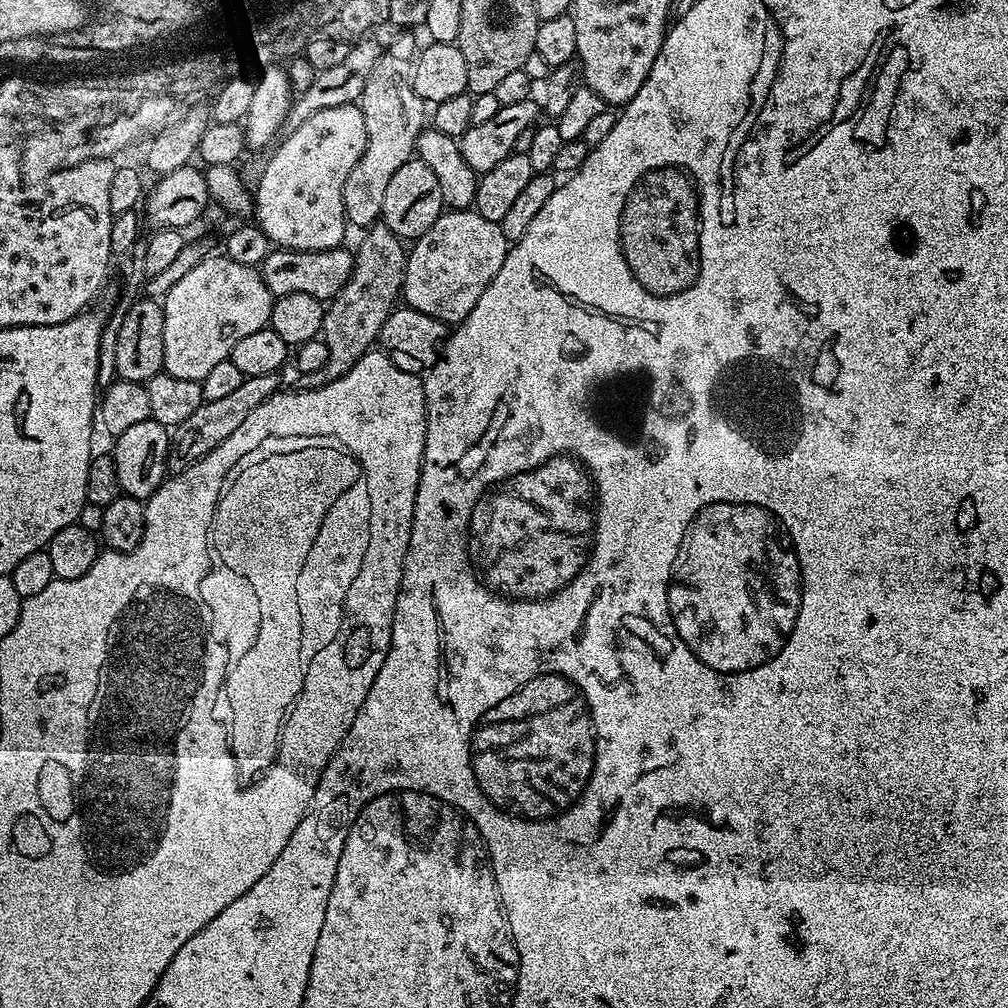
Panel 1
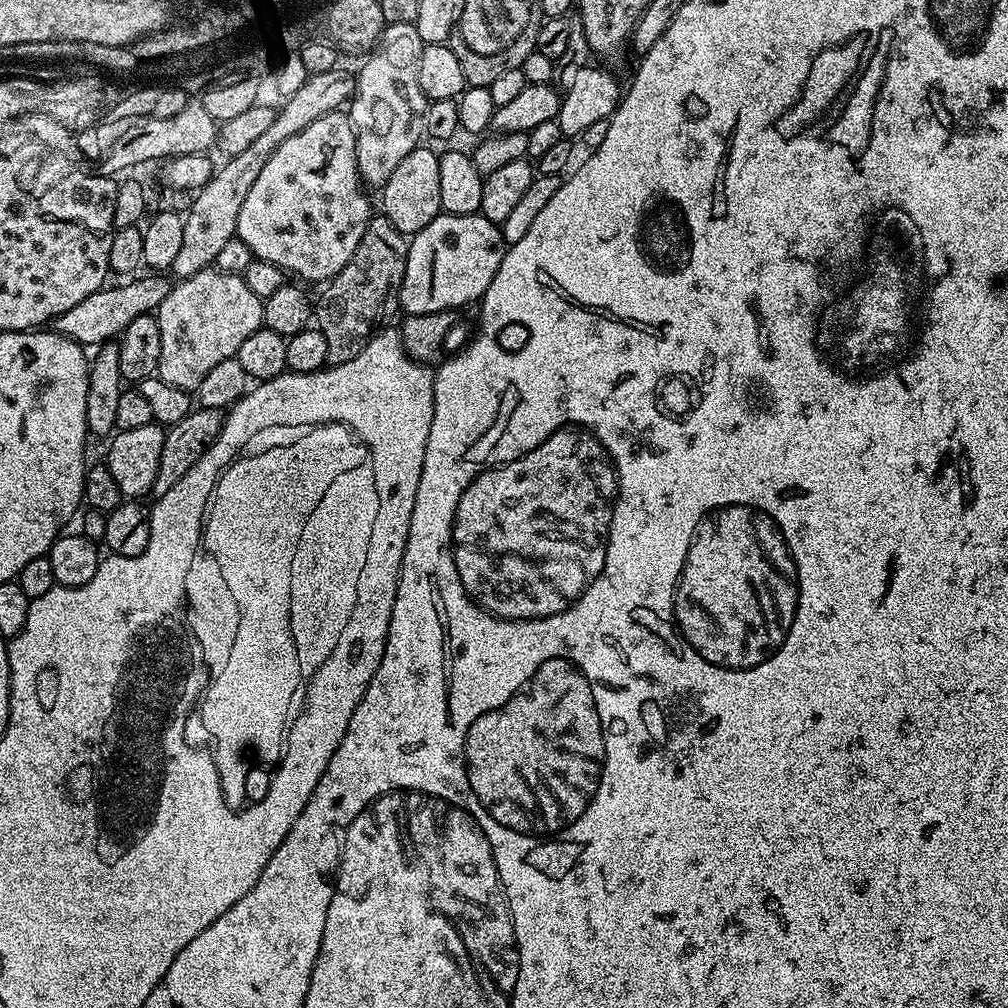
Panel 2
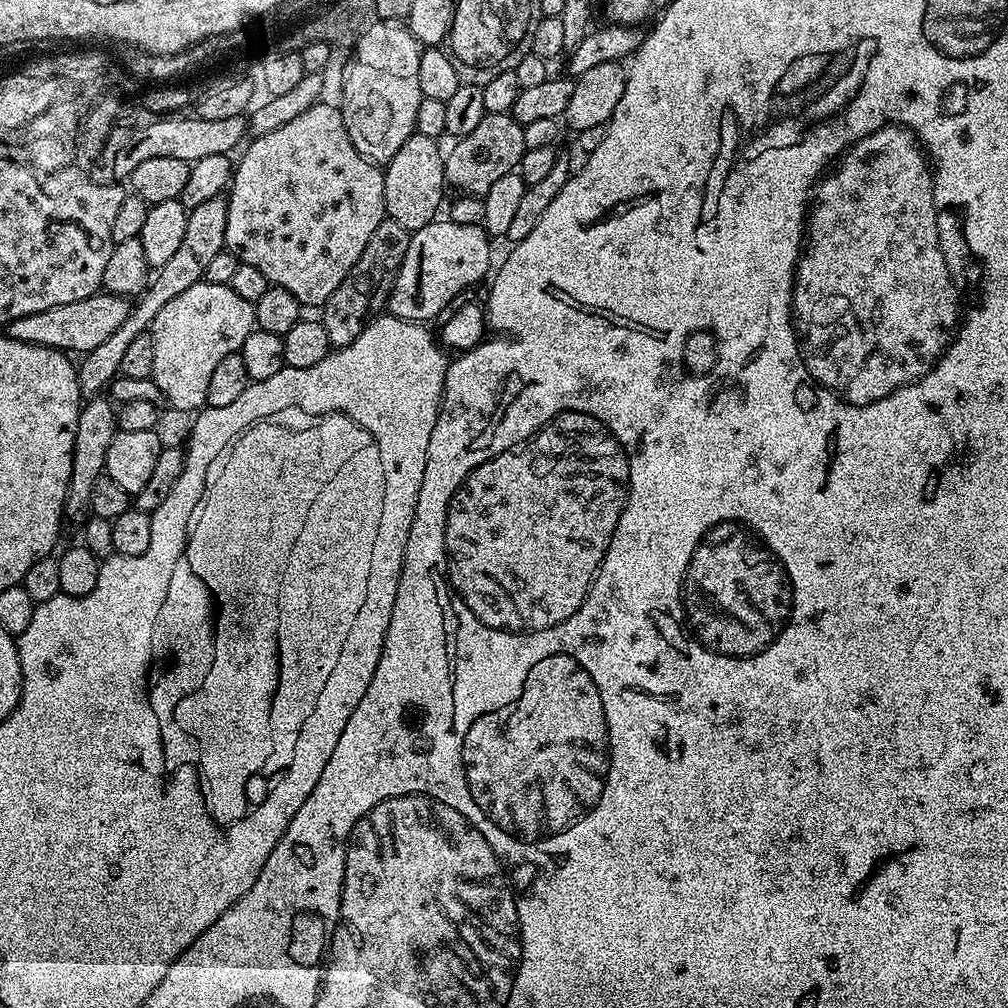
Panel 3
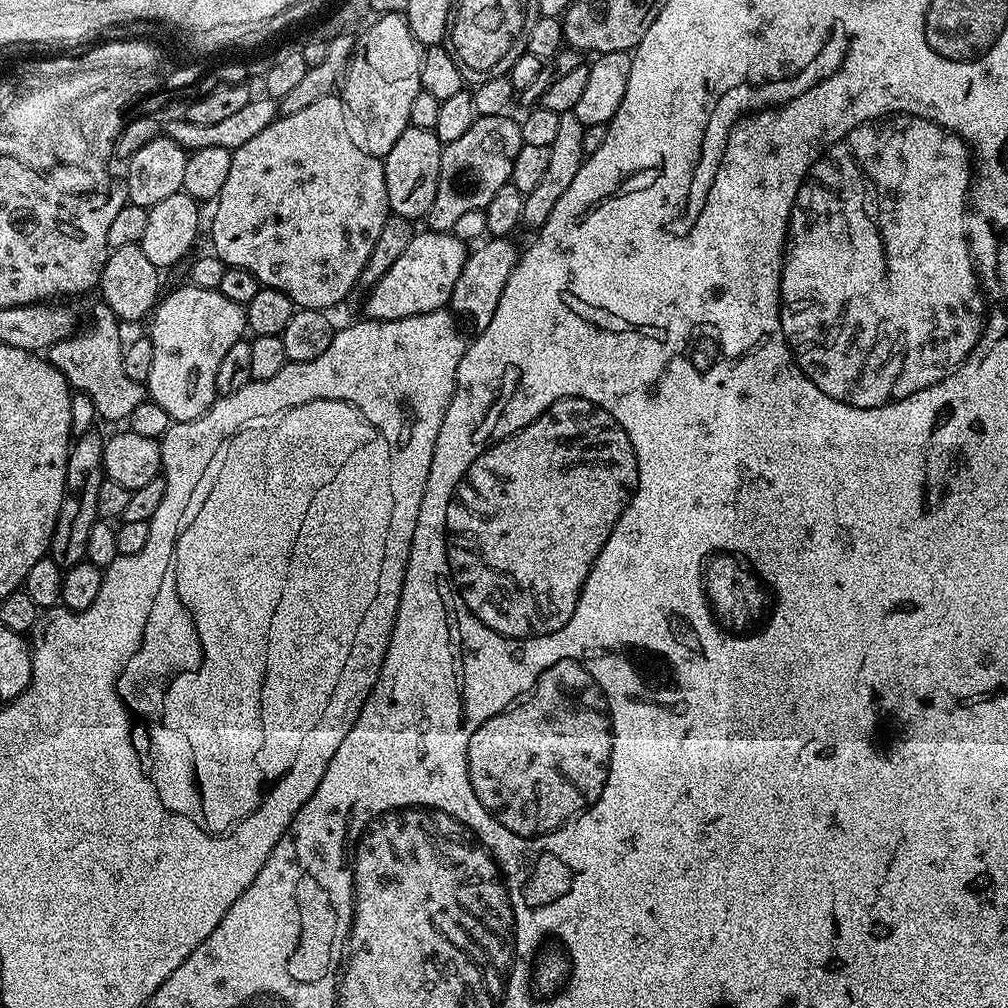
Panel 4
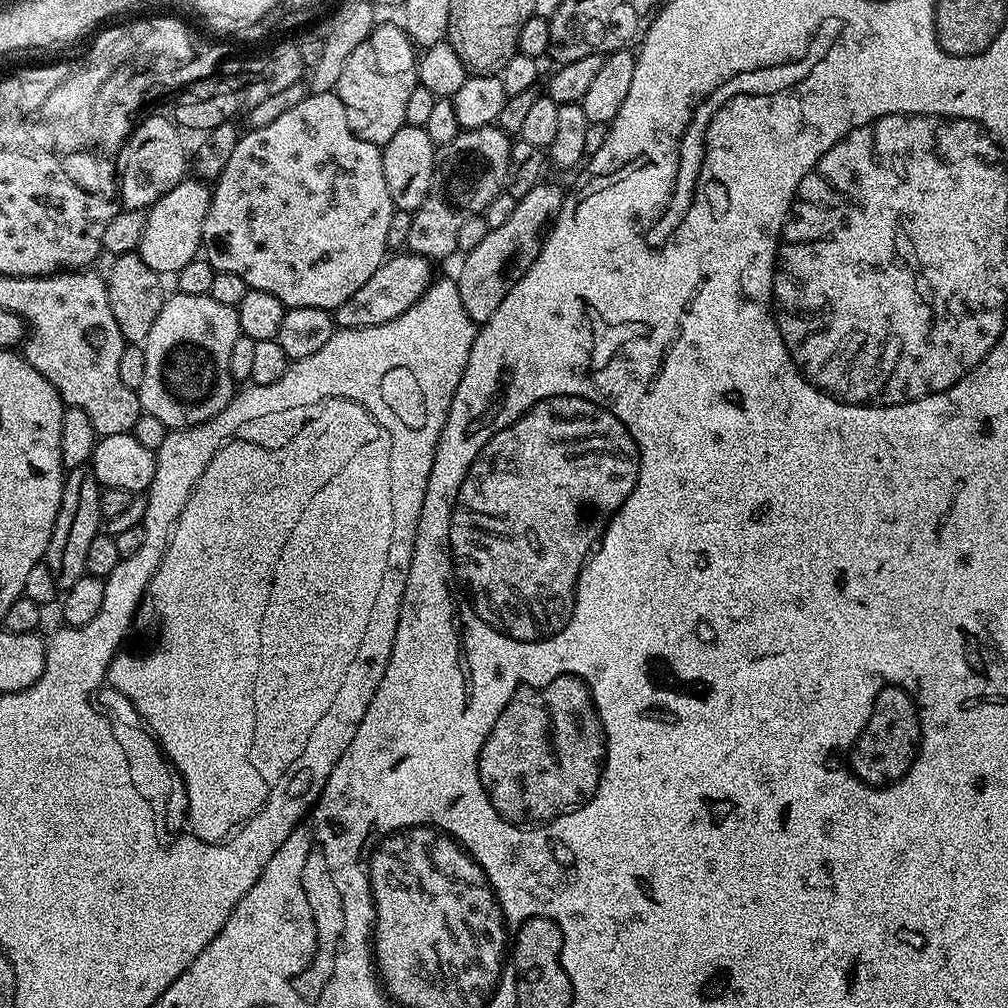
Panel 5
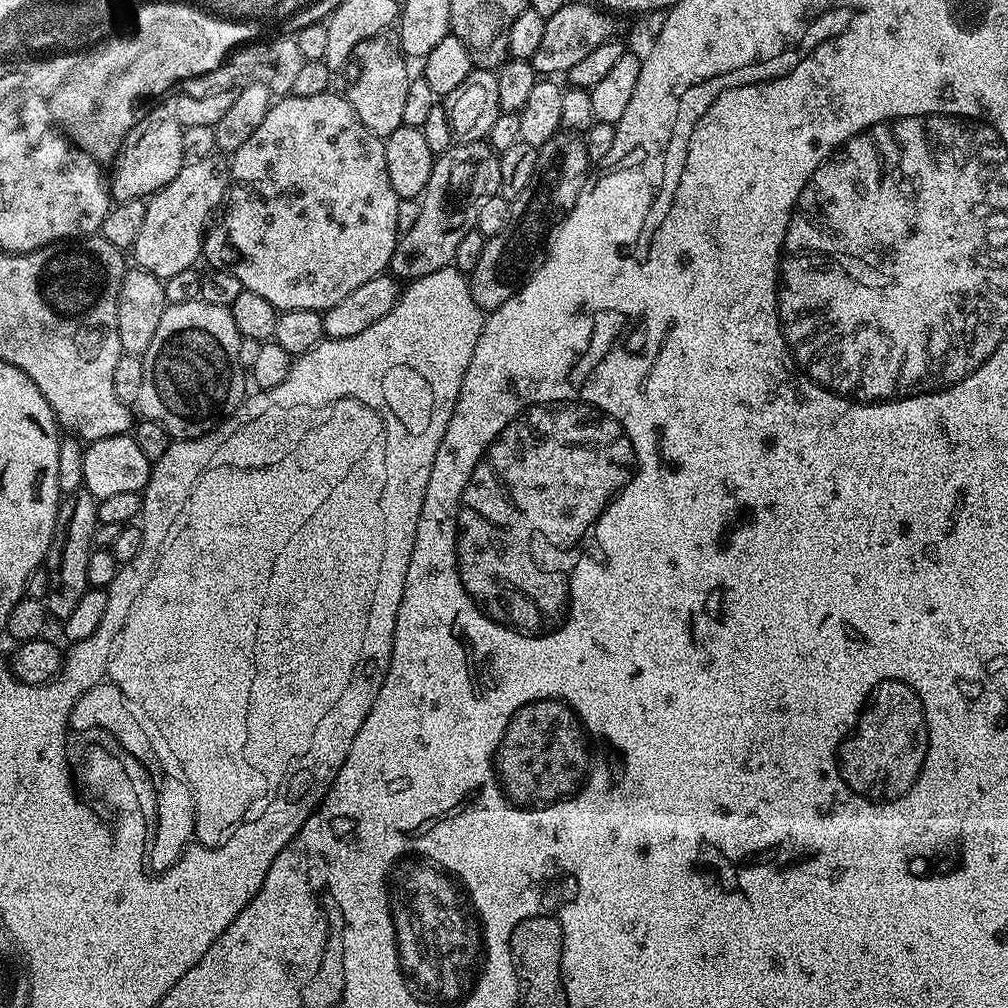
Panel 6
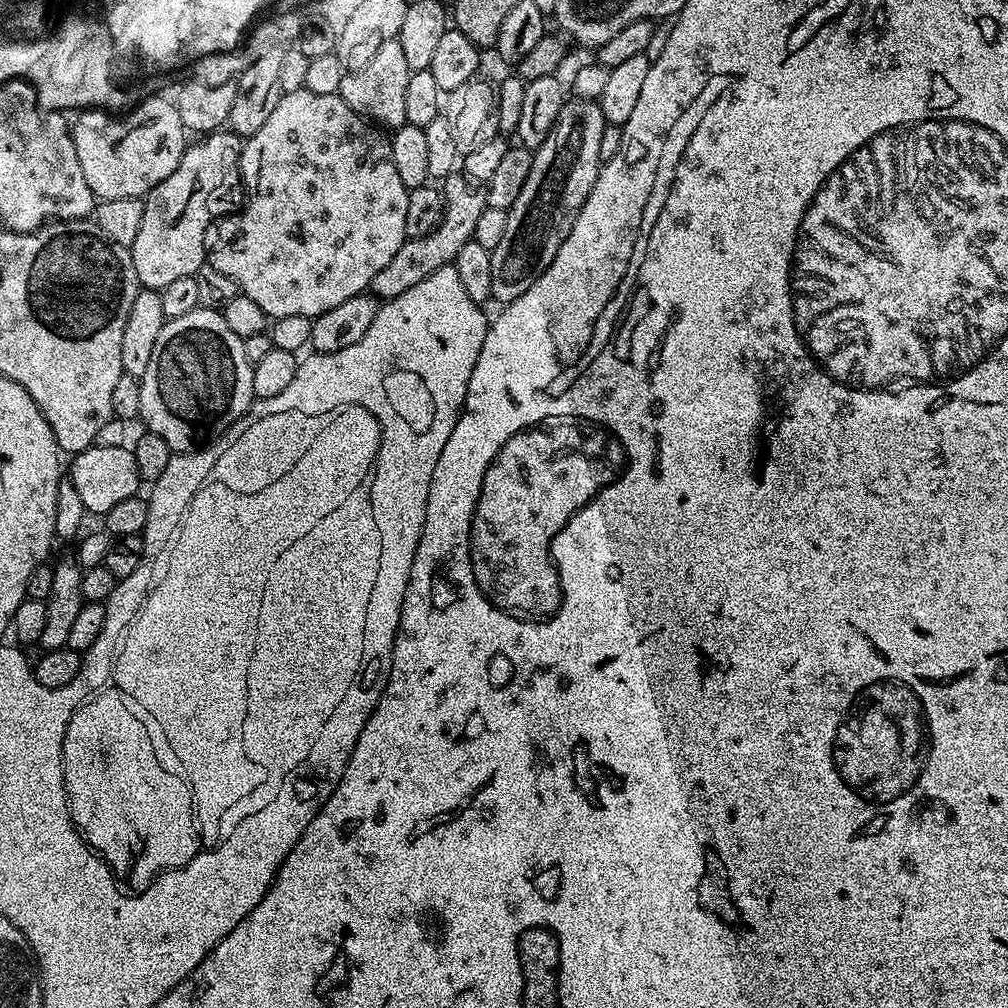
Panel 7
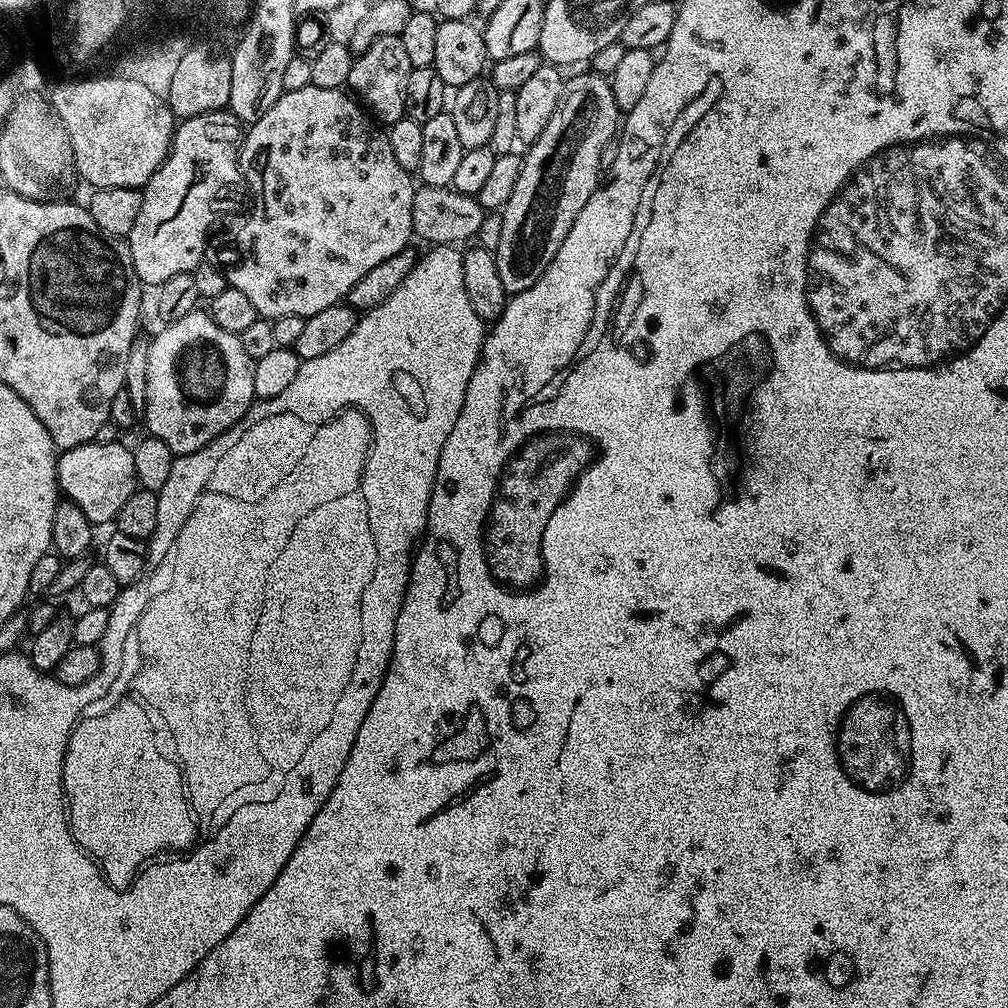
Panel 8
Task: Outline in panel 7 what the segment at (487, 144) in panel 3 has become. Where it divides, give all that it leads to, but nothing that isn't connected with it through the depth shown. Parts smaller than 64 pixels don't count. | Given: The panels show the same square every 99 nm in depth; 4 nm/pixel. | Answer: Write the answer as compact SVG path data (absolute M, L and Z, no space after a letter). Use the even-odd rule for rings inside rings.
M463 174L443 177L442 184L444 210L437 227L426 236L405 239L398 254L394 254L388 265L374 274L370 292L381 301L393 300L398 294L410 290L410 286L418 286L418 282L434 274L434 270L452 264L458 250L462 250L462 246L466 246L466 242L472 239L474 225L482 215L482 210L488 207L487 191Z

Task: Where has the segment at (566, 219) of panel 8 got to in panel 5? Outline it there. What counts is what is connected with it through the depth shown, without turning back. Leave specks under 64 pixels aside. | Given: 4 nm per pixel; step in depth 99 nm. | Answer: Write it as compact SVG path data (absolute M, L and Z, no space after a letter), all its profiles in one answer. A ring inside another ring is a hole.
M541 182L530 190L514 206L514 214L502 222L502 226L489 228L486 238L474 250L463 257L464 269L456 280L458 290L462 294L462 306L466 306L466 314L470 314L477 326L482 326L502 306L502 298L510 294L510 290L526 274L529 264L533 264L540 253L540 245L544 243L550 225L555 221L560 207L564 204L565 189L556 184Z

